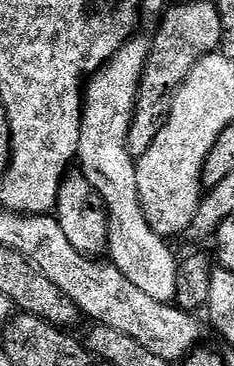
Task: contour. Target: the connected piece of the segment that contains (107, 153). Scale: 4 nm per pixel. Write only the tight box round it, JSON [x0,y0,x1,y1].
[76,38,180,304]

